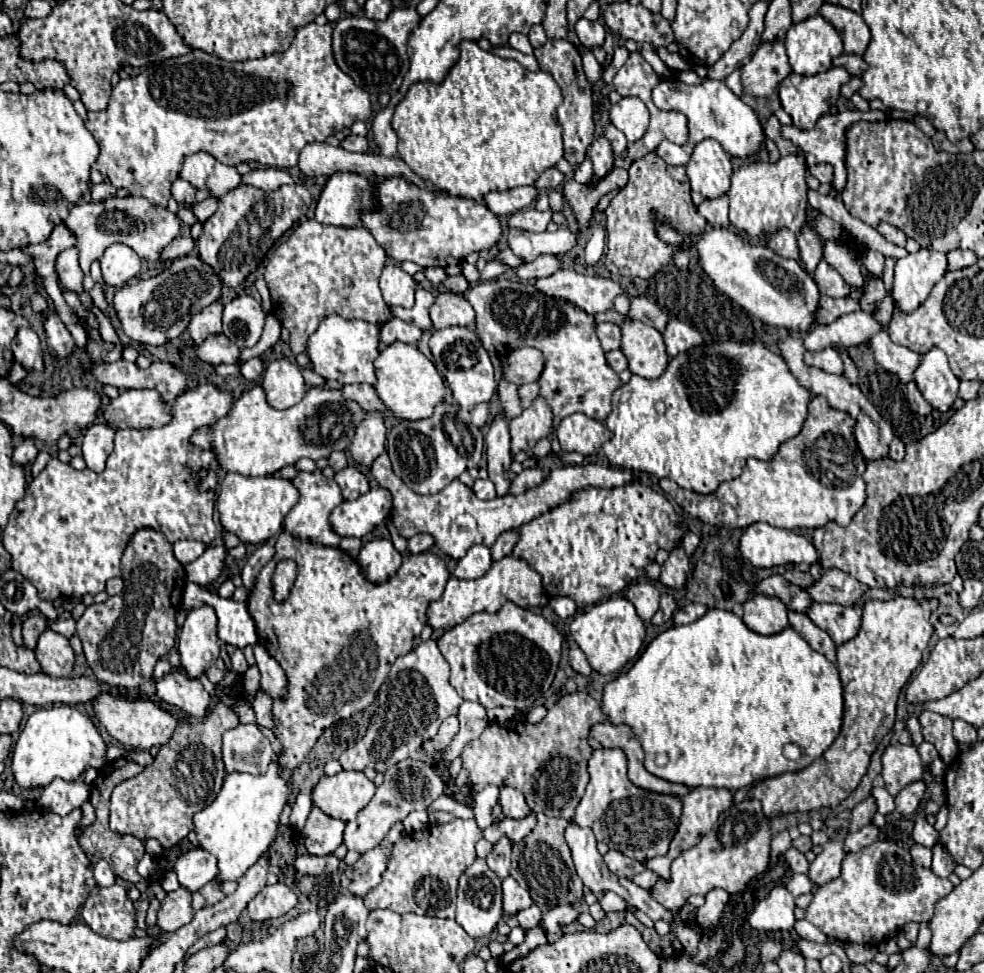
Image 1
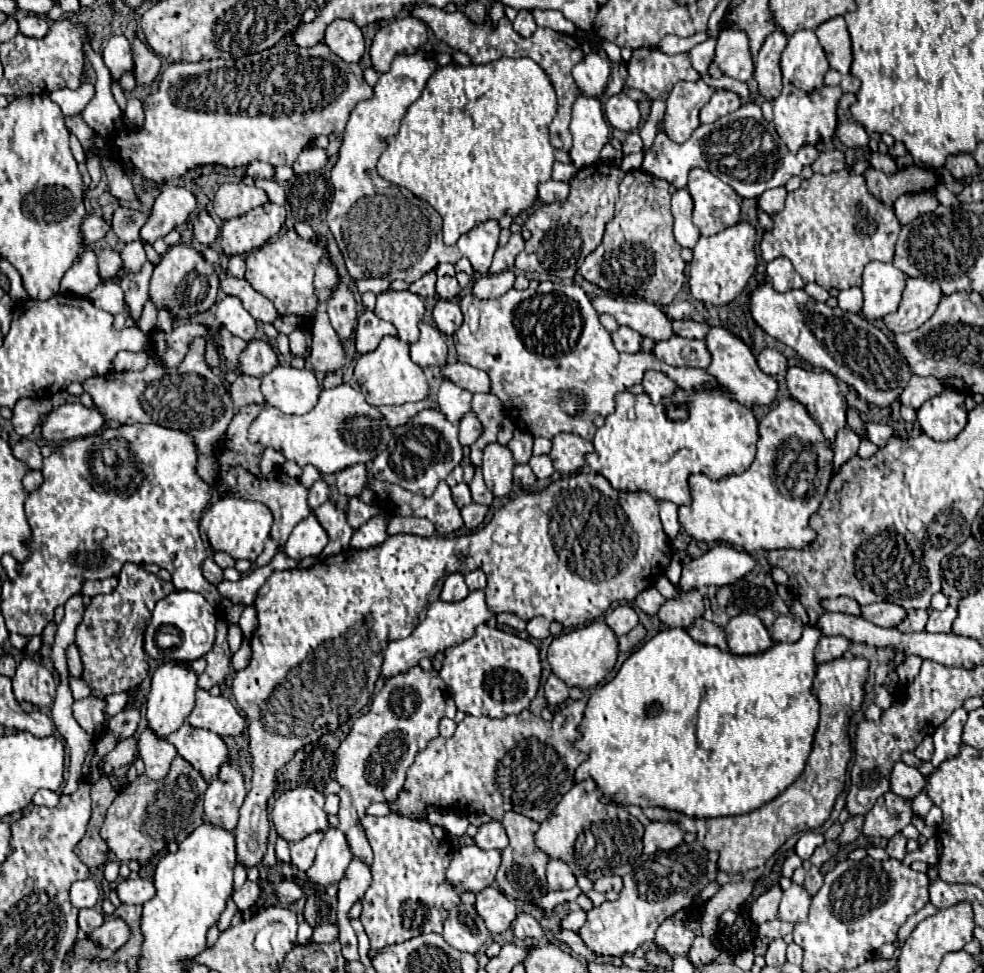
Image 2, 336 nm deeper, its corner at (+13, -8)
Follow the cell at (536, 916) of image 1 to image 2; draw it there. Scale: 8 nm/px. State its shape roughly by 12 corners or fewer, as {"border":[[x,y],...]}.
{"border":[[520,912],[512,922],[516,938],[540,938],[542,926]]}

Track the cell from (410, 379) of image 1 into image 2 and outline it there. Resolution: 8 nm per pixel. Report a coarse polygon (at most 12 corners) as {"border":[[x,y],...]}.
{"border":[[384,336],[354,368],[372,406],[428,396],[408,344]]}

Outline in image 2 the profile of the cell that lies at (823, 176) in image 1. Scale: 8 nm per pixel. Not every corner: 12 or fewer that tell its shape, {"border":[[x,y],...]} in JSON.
{"border":[[840,150],[822,152],[812,170],[830,174],[844,170],[844,154]]}

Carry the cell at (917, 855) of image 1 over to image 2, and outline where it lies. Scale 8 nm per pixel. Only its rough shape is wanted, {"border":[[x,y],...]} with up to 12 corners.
{"border":[[896,834],[888,840],[886,852],[896,860],[906,856],[906,838]]}

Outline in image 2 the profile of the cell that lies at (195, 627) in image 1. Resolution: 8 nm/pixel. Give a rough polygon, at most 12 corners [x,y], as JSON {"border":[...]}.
{"border":[[164,662],[152,674],[146,718],[166,738],[194,708],[196,672]]}

